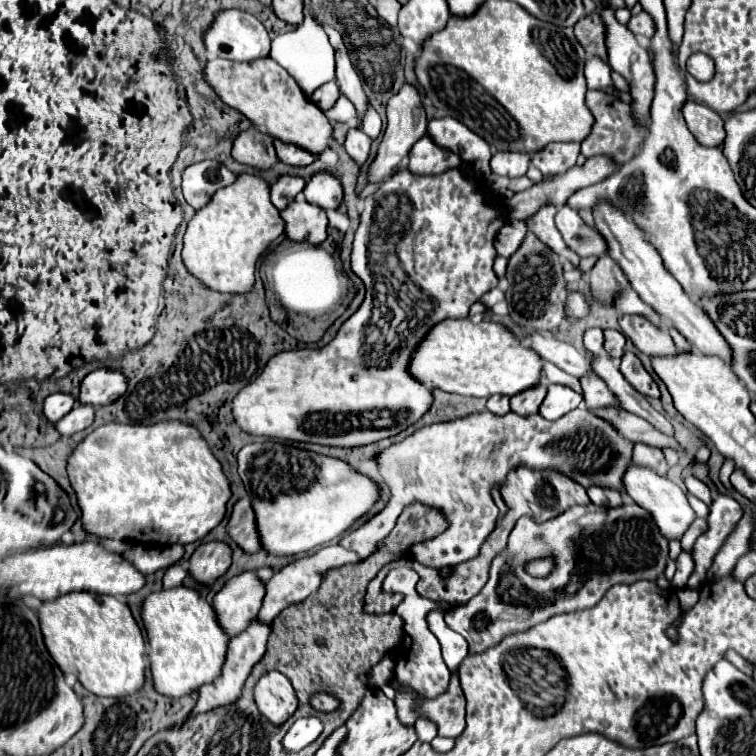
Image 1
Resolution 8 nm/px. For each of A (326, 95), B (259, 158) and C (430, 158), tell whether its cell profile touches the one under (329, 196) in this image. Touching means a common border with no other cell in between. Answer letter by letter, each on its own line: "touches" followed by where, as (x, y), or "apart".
A: apart
B: apart
C: apart

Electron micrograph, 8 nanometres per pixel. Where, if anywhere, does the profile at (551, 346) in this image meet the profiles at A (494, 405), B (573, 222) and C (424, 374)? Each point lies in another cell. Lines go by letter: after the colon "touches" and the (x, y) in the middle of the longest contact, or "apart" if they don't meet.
A: apart
B: apart
C: touches (533, 351)

